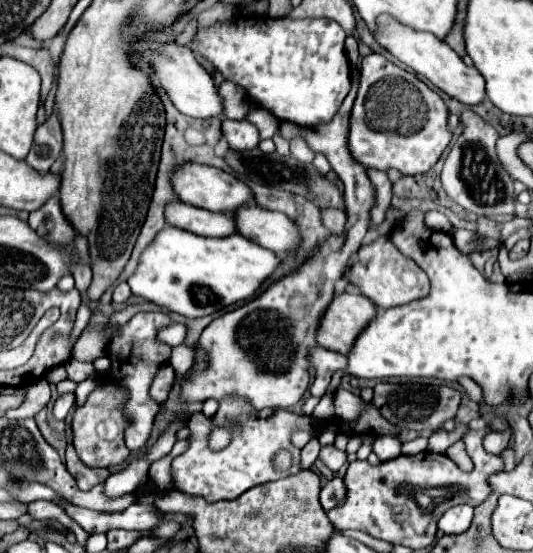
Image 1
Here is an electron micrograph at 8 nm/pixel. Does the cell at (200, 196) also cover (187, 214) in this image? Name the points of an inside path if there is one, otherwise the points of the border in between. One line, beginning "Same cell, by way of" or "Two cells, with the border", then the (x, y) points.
Two cells, with the border (178, 200), (183, 201), (184, 203), (189, 203), (190, 205), (194, 205), (194, 207), (201, 207), (202, 209), (208, 211), (220, 212), (231, 215)

